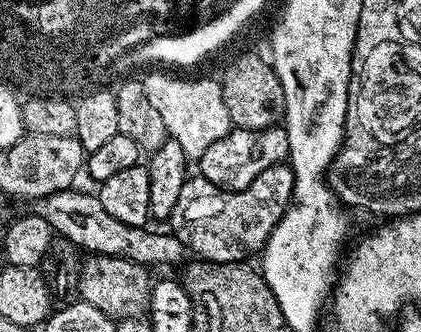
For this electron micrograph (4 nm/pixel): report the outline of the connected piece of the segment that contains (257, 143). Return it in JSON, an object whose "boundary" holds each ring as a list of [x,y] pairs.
{"boundary":[[[283,125],[266,127],[264,131],[246,131],[235,127],[225,137],[213,141],[209,149],[197,160],[198,174],[217,185],[221,191],[240,191],[253,181],[265,169],[280,166],[289,156],[289,137],[287,128]]]}

